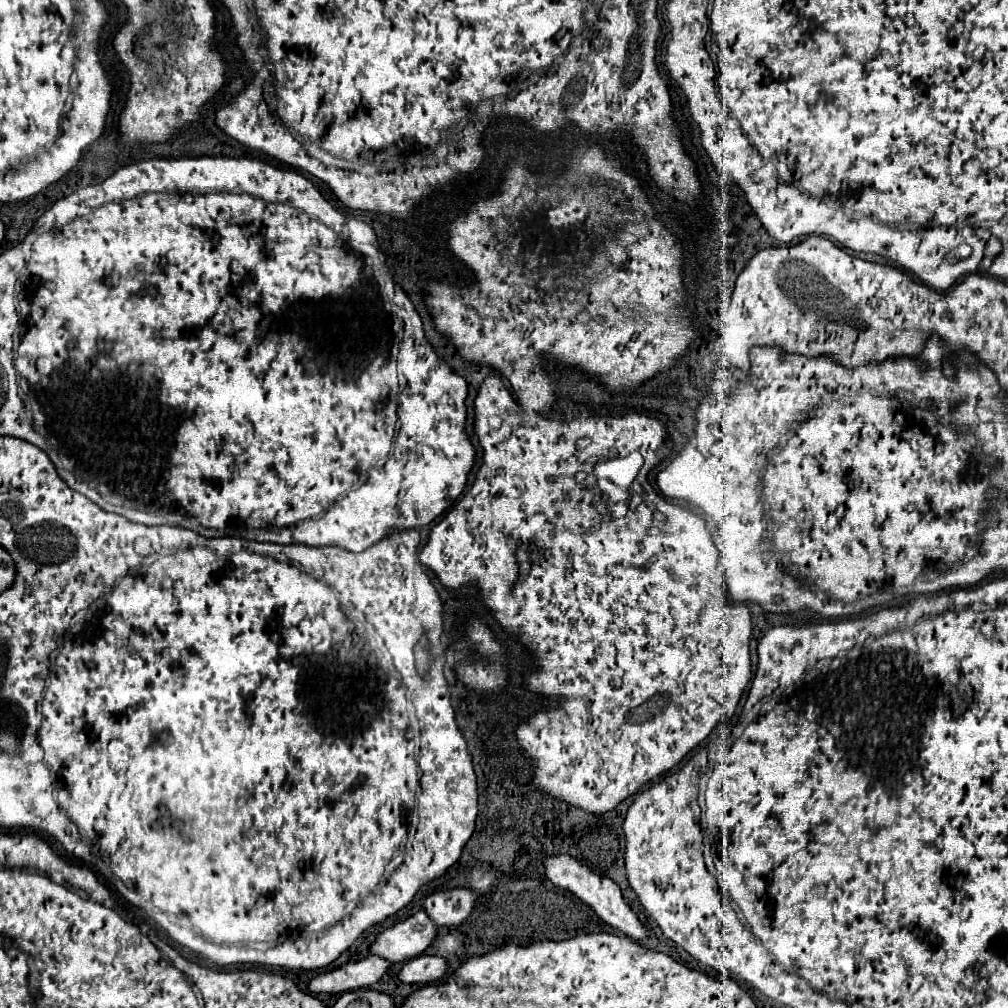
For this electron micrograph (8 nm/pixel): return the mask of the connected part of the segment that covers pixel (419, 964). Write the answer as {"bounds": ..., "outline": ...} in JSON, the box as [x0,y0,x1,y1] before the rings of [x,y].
{"bounds":[397,954,447,984],"outline":[[[423,954],[405,962],[397,978],[407,984],[431,984],[443,978],[445,972],[447,972],[447,962],[443,958]]]}

